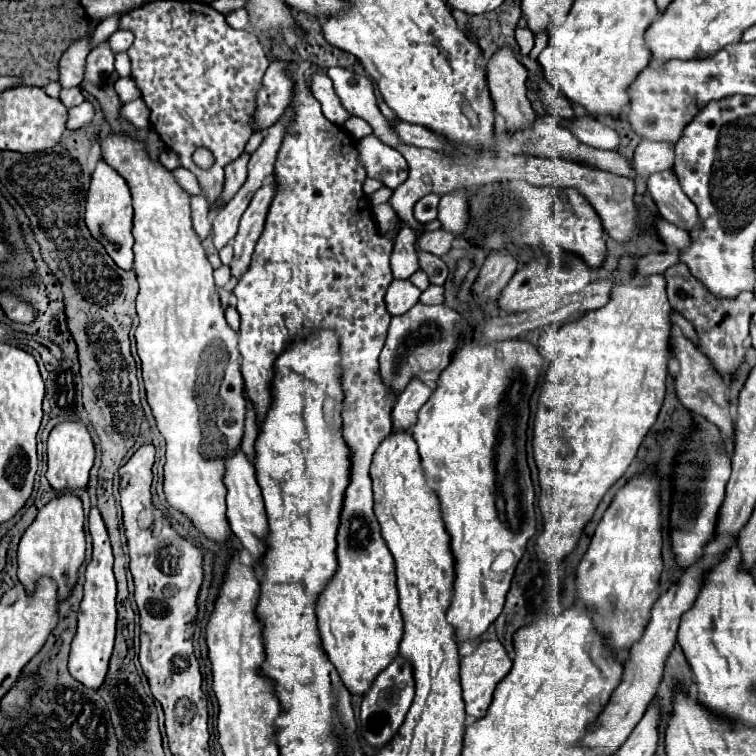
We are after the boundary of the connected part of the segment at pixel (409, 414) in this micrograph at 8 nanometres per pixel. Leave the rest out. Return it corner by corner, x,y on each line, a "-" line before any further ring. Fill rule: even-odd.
411,380
407,388
399,394
397,404
393,408
393,430
413,428
413,424
417,422
419,408
429,400
431,392
433,390
423,380

